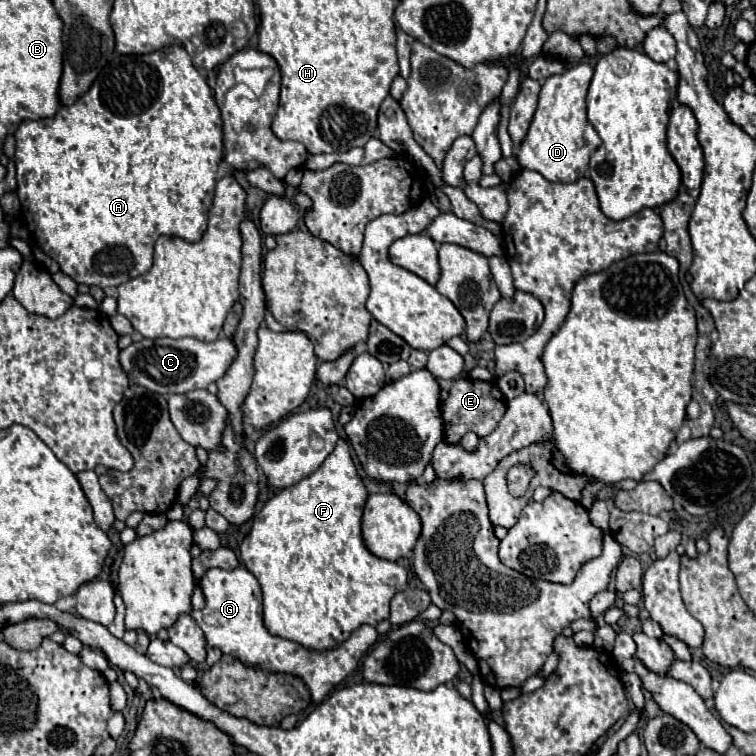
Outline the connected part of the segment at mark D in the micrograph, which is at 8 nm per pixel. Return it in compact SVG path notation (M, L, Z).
M579 62L569 66L563 74L555 74L545 80L541 86L537 112L517 152L517 160L523 168L535 170L551 182L575 182L585 174L589 156L601 146L601 138L593 130L585 112L585 96L591 76L593 68Z

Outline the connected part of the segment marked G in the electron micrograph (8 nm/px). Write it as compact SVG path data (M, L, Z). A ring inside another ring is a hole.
M237 566L235 570L209 568L199 580L201 590L205 594L205 608L193 610L191 618L199 624L205 634L205 640L211 648L219 648L223 654L229 654L241 660L245 666L261 668L269 672L285 672L301 678L307 690L311 692L311 700L321 704L325 696L349 674L357 668L361 656L375 644L377 630L373 626L357 628L349 640L345 640L339 648L313 652L305 650L301 644L269 634L263 624L263 592L257 578L245 568Z

